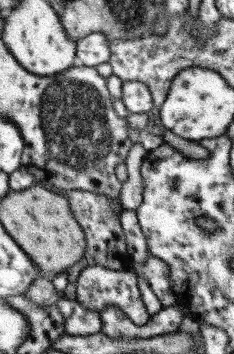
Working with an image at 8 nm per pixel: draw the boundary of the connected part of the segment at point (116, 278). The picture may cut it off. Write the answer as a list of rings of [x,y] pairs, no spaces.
[[[97,265],[85,266],[75,280],[75,295],[77,296],[74,300],[87,311],[101,312],[111,305],[111,307],[117,307],[123,315],[127,315],[135,325],[143,325],[152,321],[152,317],[147,314],[141,302],[141,295],[137,288],[137,272],[131,268],[113,271]]]

